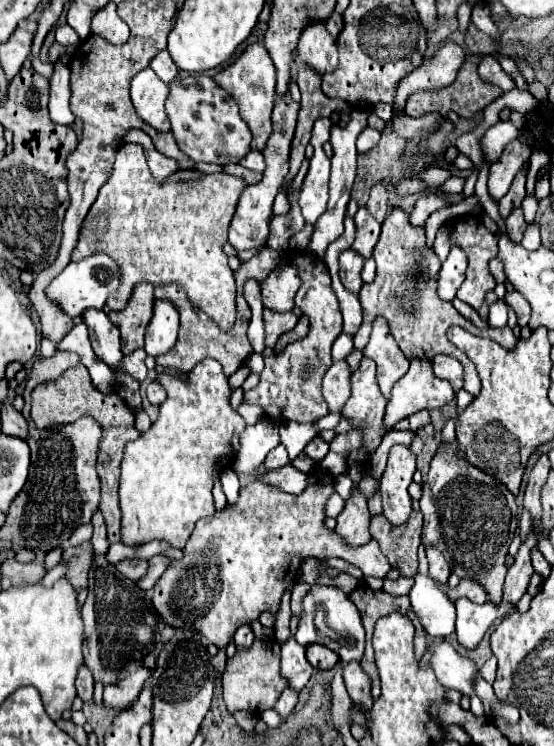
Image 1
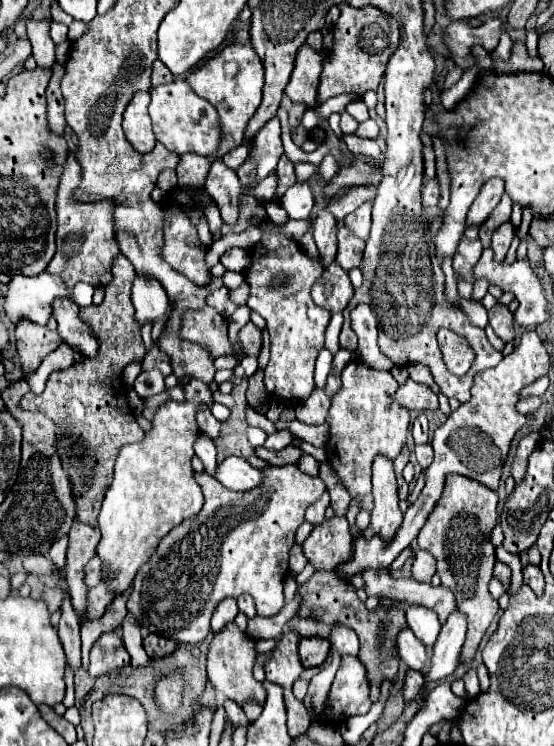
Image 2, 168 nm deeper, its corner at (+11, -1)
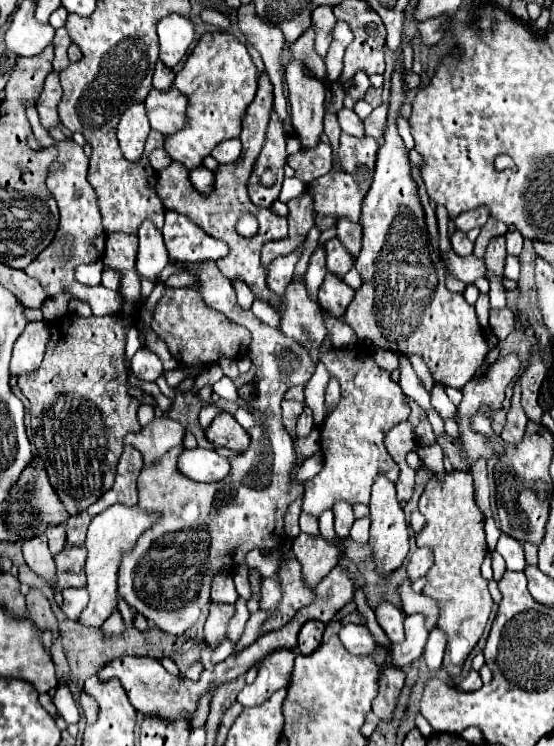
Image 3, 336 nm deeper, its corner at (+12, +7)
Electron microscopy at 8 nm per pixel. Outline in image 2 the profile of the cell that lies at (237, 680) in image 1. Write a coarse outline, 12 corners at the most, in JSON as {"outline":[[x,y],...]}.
{"outline":[[227,623],[207,651],[209,681],[243,705],[265,703],[255,641]]}

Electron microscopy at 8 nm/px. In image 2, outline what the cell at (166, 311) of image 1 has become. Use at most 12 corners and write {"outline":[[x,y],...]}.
{"outline":[[157,279],[133,283],[137,319],[157,321],[169,297]]}

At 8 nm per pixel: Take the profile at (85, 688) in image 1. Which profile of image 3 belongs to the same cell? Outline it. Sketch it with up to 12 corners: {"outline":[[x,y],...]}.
{"outline":[[46,535],[22,547],[26,565],[46,583],[56,579],[56,563]]}

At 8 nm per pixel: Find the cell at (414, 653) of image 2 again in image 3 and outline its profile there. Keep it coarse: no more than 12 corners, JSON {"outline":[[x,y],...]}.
{"outline":[[376,605],[376,619],[392,643],[404,641],[404,613]]}

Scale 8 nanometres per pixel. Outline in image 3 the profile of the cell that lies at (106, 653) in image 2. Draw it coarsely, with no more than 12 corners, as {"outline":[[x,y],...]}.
{"outline":[[114,611],[100,631],[104,637],[120,637],[126,631],[122,615]]}

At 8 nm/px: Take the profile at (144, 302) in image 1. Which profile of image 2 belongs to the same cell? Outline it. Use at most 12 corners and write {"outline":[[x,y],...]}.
{"outline":[[117,255],[79,317],[95,357],[21,407],[57,423],[81,523],[97,527],[119,449],[143,439],[123,367],[145,357],[133,263]]}

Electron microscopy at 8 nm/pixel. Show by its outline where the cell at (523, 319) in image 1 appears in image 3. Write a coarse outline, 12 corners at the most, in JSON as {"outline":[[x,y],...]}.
{"outline":[[490,309],[492,333],[502,341],[516,329],[516,313]]}

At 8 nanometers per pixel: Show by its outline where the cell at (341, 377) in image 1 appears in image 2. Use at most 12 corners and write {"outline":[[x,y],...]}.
{"outline":[[315,389],[303,407],[295,407],[297,421],[325,423],[331,401]]}

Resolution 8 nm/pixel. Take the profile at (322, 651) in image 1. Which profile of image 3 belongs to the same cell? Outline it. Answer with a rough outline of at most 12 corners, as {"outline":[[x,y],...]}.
{"outline":[[308,621],[298,635],[298,651],[310,655],[322,643],[324,623]]}

